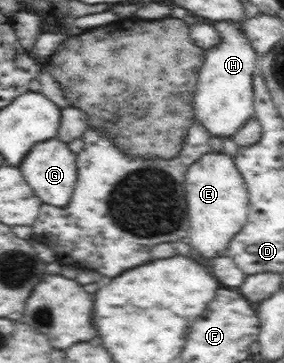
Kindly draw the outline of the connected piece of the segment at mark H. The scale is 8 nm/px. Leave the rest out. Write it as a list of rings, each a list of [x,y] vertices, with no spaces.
[[[214,22],[213,28],[220,36],[220,41],[209,48],[203,48],[205,59],[197,79],[197,88],[193,91],[194,118],[200,120],[214,136],[234,136],[249,119],[254,116],[253,76],[258,72],[258,59],[261,54],[255,51],[249,35],[239,27],[240,22]]]

